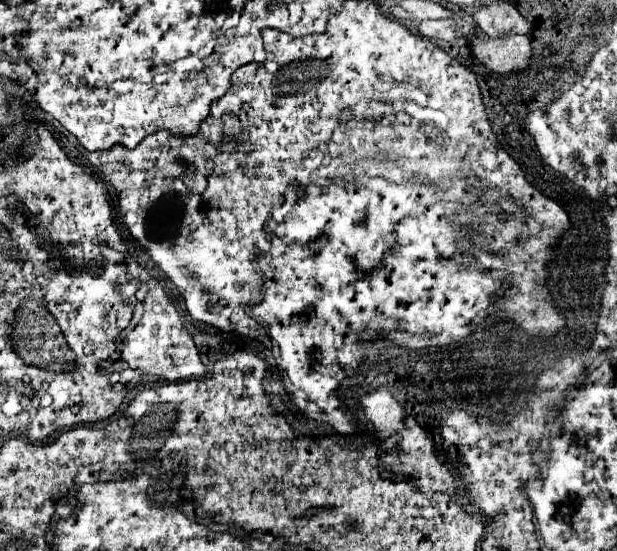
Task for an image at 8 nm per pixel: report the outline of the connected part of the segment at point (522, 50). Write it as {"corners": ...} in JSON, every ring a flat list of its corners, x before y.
{"corners":[[506,35,498,39,472,37,472,53,488,69,510,77,530,67,532,45,526,35]]}

